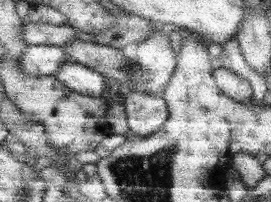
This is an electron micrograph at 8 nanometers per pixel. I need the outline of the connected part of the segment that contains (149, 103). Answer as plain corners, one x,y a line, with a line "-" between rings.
129,91
121,101
126,111
128,130
143,139
155,133
167,121
169,112
161,96

